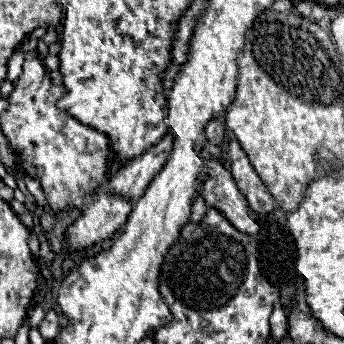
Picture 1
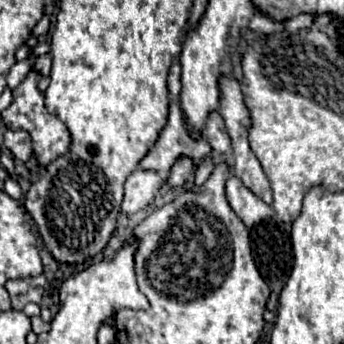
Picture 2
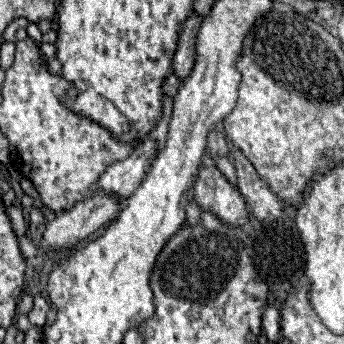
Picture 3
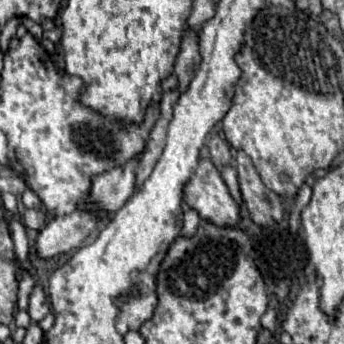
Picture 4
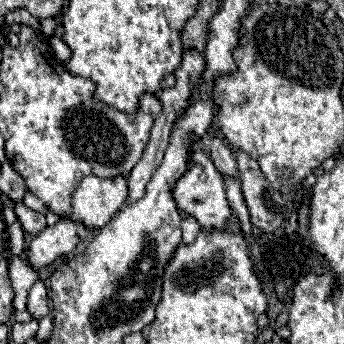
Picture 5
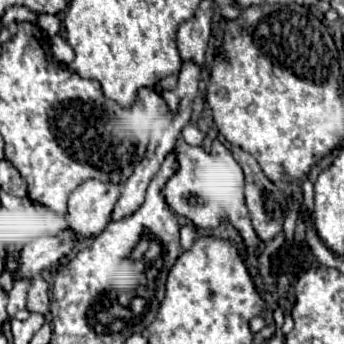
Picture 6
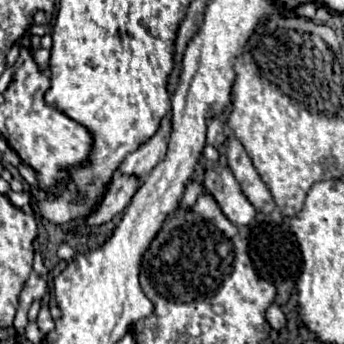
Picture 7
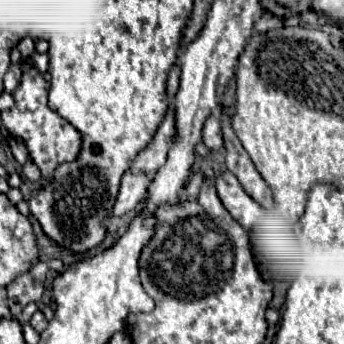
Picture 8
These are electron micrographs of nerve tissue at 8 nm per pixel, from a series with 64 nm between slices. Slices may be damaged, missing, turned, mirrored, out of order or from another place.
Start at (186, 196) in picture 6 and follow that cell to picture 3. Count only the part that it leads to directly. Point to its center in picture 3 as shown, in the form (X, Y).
(213, 194)

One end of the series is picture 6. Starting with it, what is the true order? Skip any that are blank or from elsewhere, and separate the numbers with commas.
6, 5, 4, 3, 1, 7, 8, 2

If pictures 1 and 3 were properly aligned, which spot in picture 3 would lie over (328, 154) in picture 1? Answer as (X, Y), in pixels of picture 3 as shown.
(332, 153)

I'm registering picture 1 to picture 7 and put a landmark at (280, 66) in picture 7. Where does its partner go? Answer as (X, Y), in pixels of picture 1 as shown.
(275, 61)

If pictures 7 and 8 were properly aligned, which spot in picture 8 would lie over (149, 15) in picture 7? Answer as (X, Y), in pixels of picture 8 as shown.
(150, 16)

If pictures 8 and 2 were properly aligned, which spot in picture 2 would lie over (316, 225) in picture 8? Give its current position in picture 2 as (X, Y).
(310, 221)

